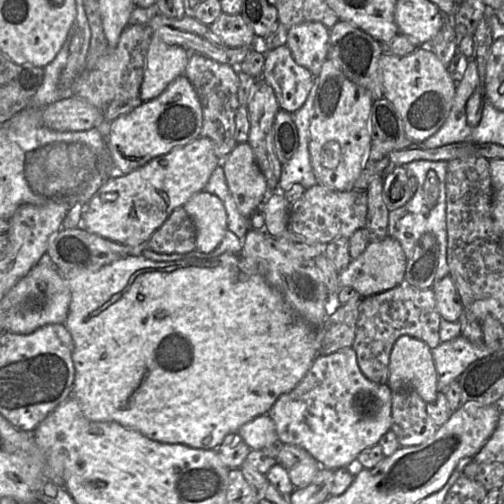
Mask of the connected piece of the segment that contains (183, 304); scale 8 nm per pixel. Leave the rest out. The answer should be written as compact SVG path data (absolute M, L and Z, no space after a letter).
M223 253L212 259L184 259L176 262L155 262L142 256L127 256L98 270L80 272L66 279L71 290L71 303L64 324L74 343L73 397L87 419L116 422L157 442L217 449L228 434L236 433L243 424L255 417L267 414L280 396L293 390L302 381L319 356L317 330L290 312L282 296L240 255Z

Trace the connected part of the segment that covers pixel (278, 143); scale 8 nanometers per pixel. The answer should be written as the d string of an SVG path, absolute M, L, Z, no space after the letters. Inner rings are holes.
M279 110L273 123L274 148L281 164L292 158L298 148L298 132L290 113Z

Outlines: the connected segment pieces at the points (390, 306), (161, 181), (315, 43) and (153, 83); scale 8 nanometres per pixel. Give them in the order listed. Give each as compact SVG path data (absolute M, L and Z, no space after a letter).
M404 280L390 290L363 298L351 347L356 352L358 366L364 376L378 384L388 383L391 350L400 336L417 338L430 349L437 347L440 343L440 319L433 290L418 289Z
M199 136L128 174L115 173L85 204L78 228L127 247L145 245L175 209L183 207L194 194L204 191L221 161L212 141Z
M303 22L288 29L287 44L297 64L317 77L328 59L330 29L320 22Z
M151 37L139 98L142 102L158 97L177 77L184 75L190 53L180 46L169 45Z

